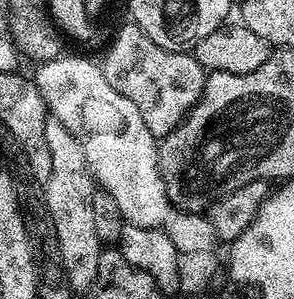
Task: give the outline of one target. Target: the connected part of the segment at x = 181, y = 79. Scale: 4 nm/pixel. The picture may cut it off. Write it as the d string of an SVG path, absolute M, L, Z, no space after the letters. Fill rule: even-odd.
M125 22L124 28L117 30L103 52L102 66L106 81L126 97L134 101L134 109L142 113L150 133L163 137L179 125L192 106L200 100L204 88L206 72L196 60L195 54L187 50L171 51L146 37L144 30L134 22Z

